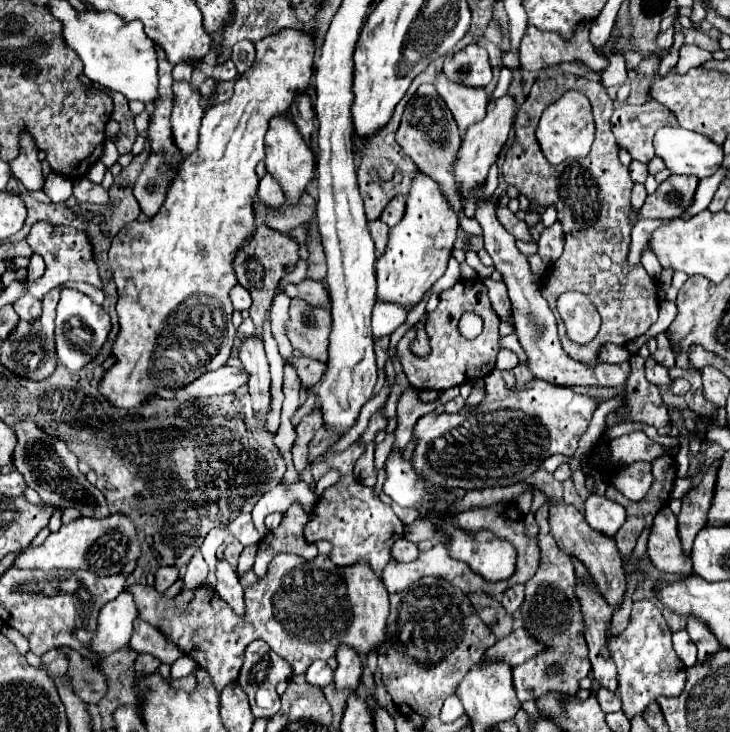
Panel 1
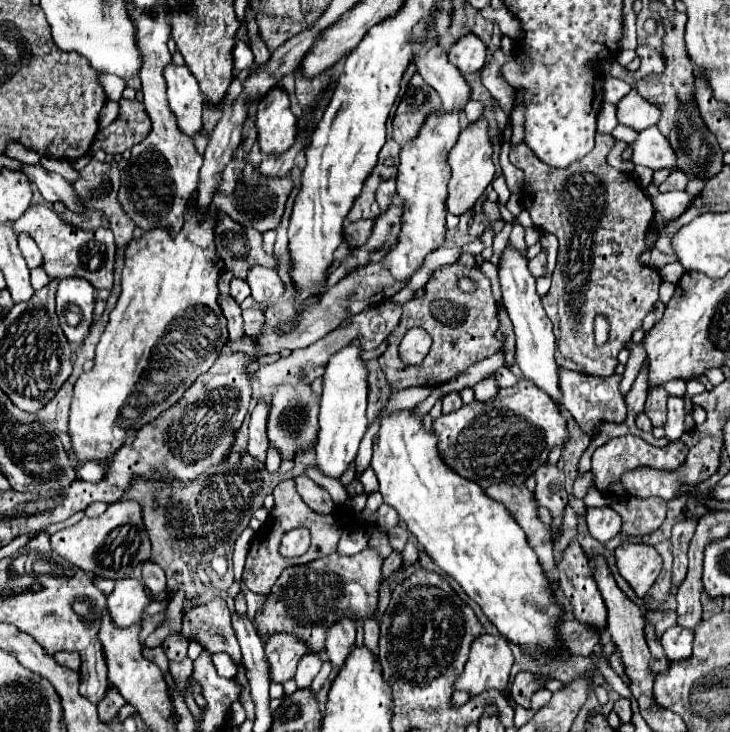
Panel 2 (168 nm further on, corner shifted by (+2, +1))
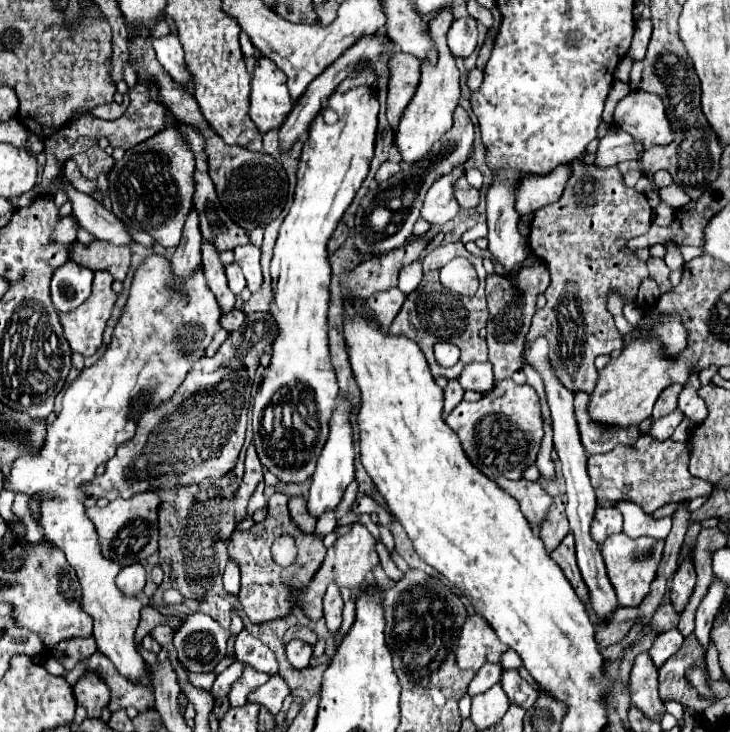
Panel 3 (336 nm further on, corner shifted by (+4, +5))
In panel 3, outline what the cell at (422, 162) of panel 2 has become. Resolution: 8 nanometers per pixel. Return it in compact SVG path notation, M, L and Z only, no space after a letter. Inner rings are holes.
M450 5L440 7L440 11L428 21L428 33L432 35L432 41L436 45L438 51L438 61L432 63L422 63L422 71L420 71L420 83L416 87L414 97L410 99L408 107L402 113L398 131L396 131L396 147L402 155L404 163L414 163L416 159L420 159L430 147L432 143L436 143L436 139L440 139L440 135L444 135L444 131L448 131L448 127L452 127L452 113L458 105L460 99L460 83L458 83L458 67L456 61L446 45L446 33L452 25L454 17L450 11Z

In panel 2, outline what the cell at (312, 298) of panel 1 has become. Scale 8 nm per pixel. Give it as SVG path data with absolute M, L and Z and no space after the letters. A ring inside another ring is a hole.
M256 265L250 269L250 275L246 281L252 287L252 297L256 301L276 301L286 291L284 283L280 281L280 277L274 269L266 269L266 267Z

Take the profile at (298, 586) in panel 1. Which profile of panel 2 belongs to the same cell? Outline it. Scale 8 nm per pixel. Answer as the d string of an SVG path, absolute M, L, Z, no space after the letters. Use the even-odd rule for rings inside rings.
M364 549L350 557L332 553L304 565L286 567L286 571L282 571L278 581L266 595L262 609L254 617L258 633L286 633L304 641L310 653L320 653L324 649L328 629L342 617L350 617L354 623L360 621L360 625L374 617L378 589L382 583L380 567L382 557L372 549Z

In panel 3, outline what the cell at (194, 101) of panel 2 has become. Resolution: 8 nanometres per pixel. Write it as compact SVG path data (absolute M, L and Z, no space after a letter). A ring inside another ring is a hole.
M168 33L162 39L154 39L152 45L154 45L154 51L156 51L156 59L172 75L172 79L176 79L176 83L180 83L184 87L190 87L192 75L184 67L184 49L182 49L178 35Z

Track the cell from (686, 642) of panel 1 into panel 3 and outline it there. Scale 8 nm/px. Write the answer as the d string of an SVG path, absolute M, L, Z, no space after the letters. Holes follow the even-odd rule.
M670 629L670 631L660 633L654 639L654 643L652 643L650 651L648 651L648 655L654 661L654 665L662 667L682 647L682 641L684 641L684 637L682 637L682 633L678 629Z

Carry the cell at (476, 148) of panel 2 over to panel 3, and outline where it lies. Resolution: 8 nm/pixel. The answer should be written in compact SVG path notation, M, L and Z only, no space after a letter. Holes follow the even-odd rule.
M464 167L440 177L426 193L420 217L430 225L444 225L446 221L454 219L458 213L458 203L454 199L454 181L464 175Z

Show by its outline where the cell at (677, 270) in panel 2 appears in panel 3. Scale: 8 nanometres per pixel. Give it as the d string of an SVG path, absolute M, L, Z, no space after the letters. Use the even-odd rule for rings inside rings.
M664 241L666 245L666 255L664 255L664 263L674 271L674 269L680 269L684 265L684 259L682 259L682 253L676 249L676 243L674 241Z

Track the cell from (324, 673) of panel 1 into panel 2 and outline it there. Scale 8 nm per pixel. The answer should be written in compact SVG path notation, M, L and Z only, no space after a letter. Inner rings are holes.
M306 653L306 655L300 659L300 663L298 663L298 671L296 671L296 677L294 677L296 683L298 683L298 687L300 687L300 689L310 687L312 681L314 681L314 677L318 675L320 667L322 667L322 659L320 659L318 655L310 655L310 653Z

